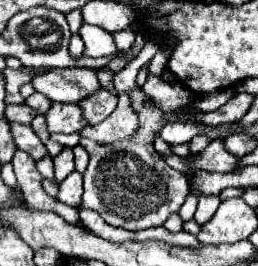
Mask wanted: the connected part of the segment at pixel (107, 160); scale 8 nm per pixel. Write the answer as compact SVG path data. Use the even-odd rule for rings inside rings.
M147 42L138 53L138 57L126 65L122 71L114 73L114 87L116 91L126 91L132 95L132 105L140 115L140 131L134 139L116 141L112 145L100 145L92 139L80 139L80 145L90 153L90 165L84 177L84 195L82 203L78 205L84 209L96 211L108 225L122 227L130 231L140 231L148 227L160 227L164 221L176 213L186 195L190 193L190 181L184 173L174 171L160 155L154 151L152 141L156 133L162 129L164 121L172 113L162 113L160 109L146 103L144 93L136 87L136 73L158 52L159 47L153 42Z

